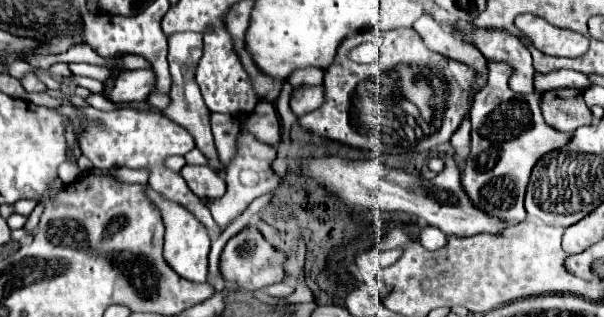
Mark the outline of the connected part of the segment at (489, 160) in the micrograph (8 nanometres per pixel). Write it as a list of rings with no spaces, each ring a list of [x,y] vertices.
[[[488,61],[488,83],[474,95],[474,105],[470,109],[472,151],[462,169],[462,185],[482,211],[520,223],[526,217],[524,195],[532,167],[546,153],[568,145],[572,137],[544,123],[538,107],[540,91],[520,95],[508,87],[512,73],[514,69],[508,63]]]

